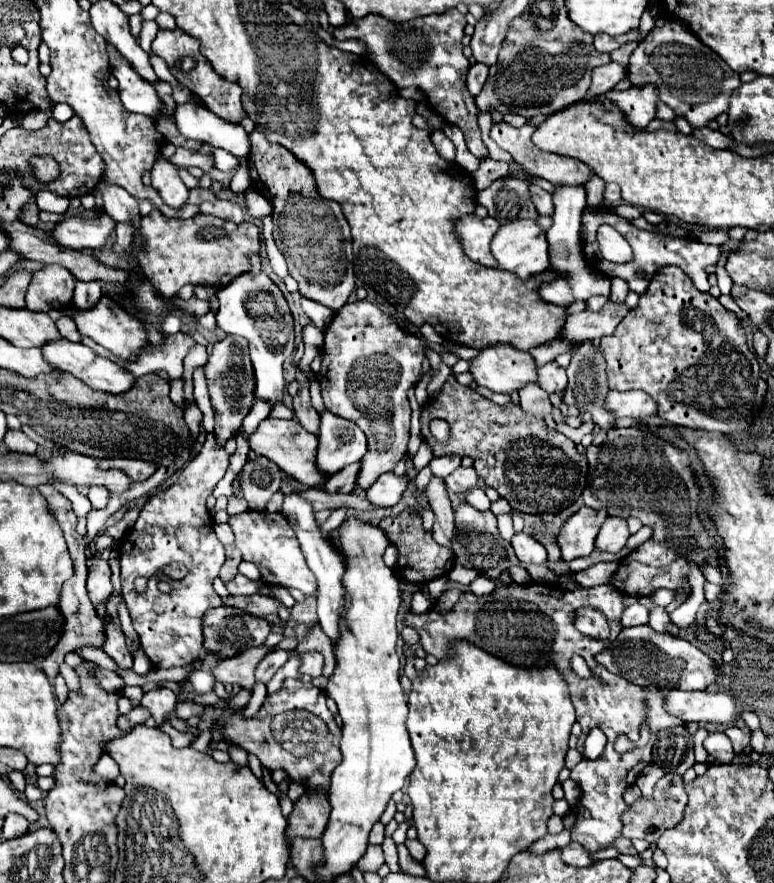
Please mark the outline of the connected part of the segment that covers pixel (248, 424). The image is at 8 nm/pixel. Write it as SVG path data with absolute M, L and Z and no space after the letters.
M257 400L255 404L253 404L253 410L247 414L247 418L245 418L245 422L243 422L243 430L253 430L253 426L257 426L257 422L261 422L261 420L265 420L267 416L269 416L269 412L271 412L271 404L267 402L267 400Z

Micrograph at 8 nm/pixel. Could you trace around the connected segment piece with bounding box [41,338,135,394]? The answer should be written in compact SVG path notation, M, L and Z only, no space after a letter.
M59 338L59 340L53 340L53 342L47 342L41 346L41 352L45 356L45 362L51 364L53 368L61 370L61 372L69 372L73 374L75 378L79 378L81 382L85 382L87 386L91 386L93 390L103 390L103 392L111 392L111 394L121 394L125 390L129 390L129 386L133 386L135 382L135 376L131 372L127 372L125 368L109 362L107 358L101 358L97 354L93 354L91 348L87 348L85 344L75 344L75 342L69 342L65 338Z

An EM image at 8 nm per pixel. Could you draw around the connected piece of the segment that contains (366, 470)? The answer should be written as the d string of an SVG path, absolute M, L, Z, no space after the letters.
M367 300L345 304L345 310L335 314L333 322L325 332L323 368L317 374L317 380L321 384L321 396L325 400L327 410L333 410L333 414L353 420L367 436L367 454L361 460L361 474L357 480L357 486L361 488L369 488L381 474L393 470L393 466L407 452L409 418L411 418L407 390L421 376L421 364L425 360L423 348L425 340L417 338L415 334L405 334L403 328L399 328L399 324L393 318L383 314L377 308L377 304L371 304Z

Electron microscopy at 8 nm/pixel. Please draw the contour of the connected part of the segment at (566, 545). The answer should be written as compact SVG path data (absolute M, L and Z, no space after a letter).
M581 506L565 522L557 538L565 562L587 556L595 550L595 538L599 534L601 524L607 520L607 516L609 516L607 510L593 510L589 506Z

